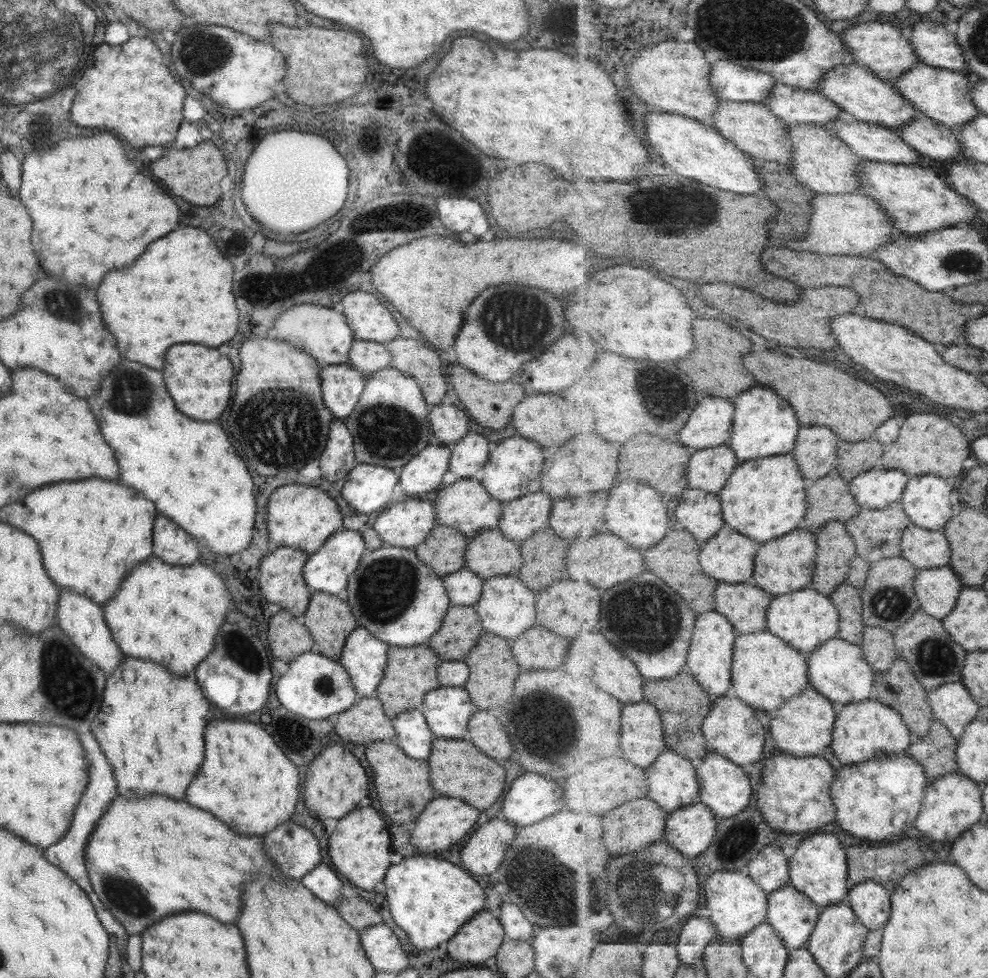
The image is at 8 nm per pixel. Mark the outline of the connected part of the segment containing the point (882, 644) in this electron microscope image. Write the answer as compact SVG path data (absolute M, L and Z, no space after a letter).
M866 625L861 647L876 672L888 671L899 658L894 633L881 627Z

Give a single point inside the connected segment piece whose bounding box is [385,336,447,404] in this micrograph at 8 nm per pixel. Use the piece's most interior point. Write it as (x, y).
(408, 356)

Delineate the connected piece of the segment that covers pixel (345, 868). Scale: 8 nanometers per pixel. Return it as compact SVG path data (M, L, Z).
M357 808L342 816L335 829L331 830L327 848L337 873L363 891L373 891L375 884L383 882L385 873L391 866L388 860L391 854L390 836L385 822L373 808Z

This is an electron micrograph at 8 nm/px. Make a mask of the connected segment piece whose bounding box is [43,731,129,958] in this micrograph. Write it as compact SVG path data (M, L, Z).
M90 731L80 735L79 744L83 748L83 760L87 764L87 786L79 798L79 802L75 804L75 810L73 810L73 820L69 822L69 828L67 832L54 844L49 845L43 849L44 857L47 862L52 866L61 870L61 873L65 873L65 876L69 878L83 893L87 896L92 904L96 917L103 929L109 936L113 936L113 941L116 944L116 948L120 953L120 956L124 958L125 946L129 944L129 936L125 932L125 929L121 927L121 924L117 923L108 912L108 910L99 902L99 899L92 892L89 880L87 877L87 871L85 871L85 858L83 858L82 848L85 846L85 841L88 839L89 833L93 830L94 824L101 816L104 808L109 804L109 800L113 798L113 788L115 788L115 778L113 778L112 766L107 762L105 755L101 752L95 737Z

